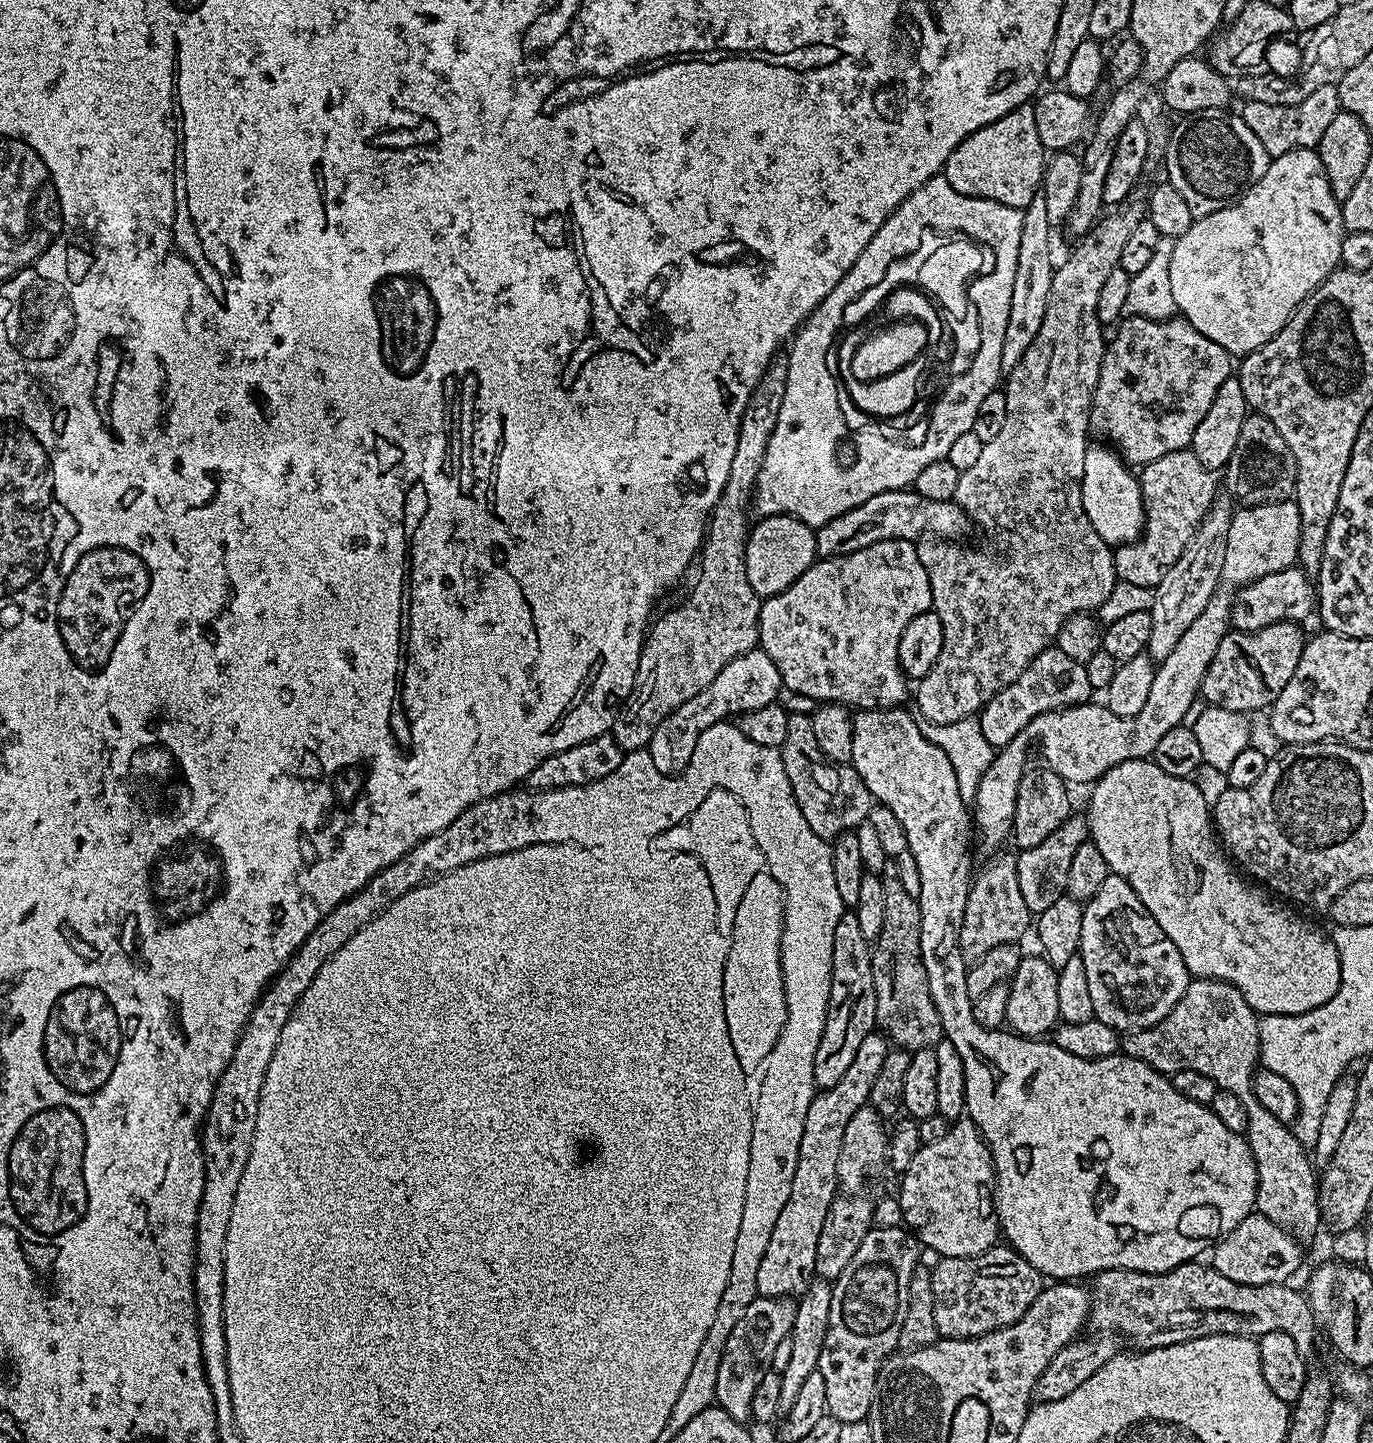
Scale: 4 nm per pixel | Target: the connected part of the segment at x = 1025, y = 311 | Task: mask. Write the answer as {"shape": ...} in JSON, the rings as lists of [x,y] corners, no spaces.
{"shape":[[[1037,194],[1023,210],[1022,239],[1018,241],[1018,266],[1014,270],[1014,294],[1010,294],[1010,318],[1006,318],[1006,338],[1002,338],[1001,369],[1011,370],[1018,364],[1022,354],[1030,348],[1030,342],[1038,334],[1038,326],[1042,326],[1042,318],[1046,316],[1046,298],[1050,294],[1050,282],[1054,271],[1052,264],[1052,232],[1054,225],[1046,218],[1046,198]]]}

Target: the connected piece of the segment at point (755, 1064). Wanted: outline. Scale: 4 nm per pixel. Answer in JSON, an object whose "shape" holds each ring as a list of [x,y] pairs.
{"shape":[[[767,870],[754,874],[738,914],[734,914],[734,930],[728,940],[728,953],[724,967],[724,1009],[726,1026],[730,1030],[730,1043],[738,1054],[738,1066],[745,1074],[759,1069],[766,1054],[774,1050],[778,1038],[788,1021],[786,990],[782,978],[780,943],[784,929],[784,891]]]}

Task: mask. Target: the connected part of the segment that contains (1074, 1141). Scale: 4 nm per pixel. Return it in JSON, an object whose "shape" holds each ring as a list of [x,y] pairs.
{"shape":[[[861,708],[852,712],[852,729],[854,730],[854,746],[852,747],[851,765],[862,778],[866,790],[870,790],[873,801],[884,804],[898,817],[898,822],[906,830],[906,842],[910,854],[914,854],[914,862],[918,862],[918,874],[922,874],[922,894],[920,902],[920,945],[922,946],[922,966],[926,966],[926,982],[930,982],[930,998],[934,998],[934,1010],[938,1010],[938,1018],[942,1022],[944,1039],[954,1042],[954,1050],[962,1054],[962,1066],[966,1070],[966,1109],[967,1119],[976,1123],[988,1149],[992,1151],[992,1162],[996,1165],[996,1191],[994,1193],[994,1211],[998,1217],[998,1228],[1009,1245],[1020,1253],[1030,1266],[1040,1272],[1041,1277],[1051,1278],[1056,1282],[1076,1282],[1079,1276],[1095,1277],[1097,1272],[1114,1270],[1134,1270],[1135,1272],[1169,1272],[1180,1264],[1195,1261],[1199,1252],[1207,1253],[1215,1241],[1225,1236],[1242,1218],[1251,1214],[1256,1206],[1256,1191],[1258,1190],[1258,1170],[1254,1162],[1254,1154],[1250,1150],[1247,1139],[1241,1133],[1229,1130],[1218,1114],[1212,1112],[1207,1104],[1193,1102],[1186,1098],[1165,1073],[1154,1070],[1146,1062],[1138,1058],[1130,1058],[1123,1054],[1087,1060],[1078,1058],[1056,1044],[1044,1038],[1029,1038],[1018,1036],[1011,1030],[999,1028],[983,1028],[978,1026],[972,1009],[973,997],[966,990],[966,974],[969,965],[960,950],[960,931],[962,930],[962,914],[966,914],[966,898],[968,889],[972,887],[974,868],[972,872],[972,840],[974,844],[974,816],[969,805],[964,803],[959,793],[958,780],[955,778],[955,768],[941,747],[936,746],[926,738],[919,729],[919,719],[911,711],[904,712],[898,708]]]}

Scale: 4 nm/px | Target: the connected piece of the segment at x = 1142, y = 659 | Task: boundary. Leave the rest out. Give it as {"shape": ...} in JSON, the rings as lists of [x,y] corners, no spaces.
{"shape":[[[1209,606],[1194,618],[1193,624],[1187,628],[1186,634],[1178,638],[1174,650],[1166,654],[1164,660],[1159,661],[1158,667],[1154,669],[1155,663],[1147,653],[1135,655],[1134,658],[1119,663],[1114,674],[1114,681],[1106,689],[1106,705],[1114,714],[1120,717],[1134,717],[1142,710],[1150,694],[1152,680],[1160,680],[1160,684],[1198,684],[1206,678],[1206,670],[1218,654],[1218,646],[1222,638],[1230,631],[1230,620],[1217,606]]]}

